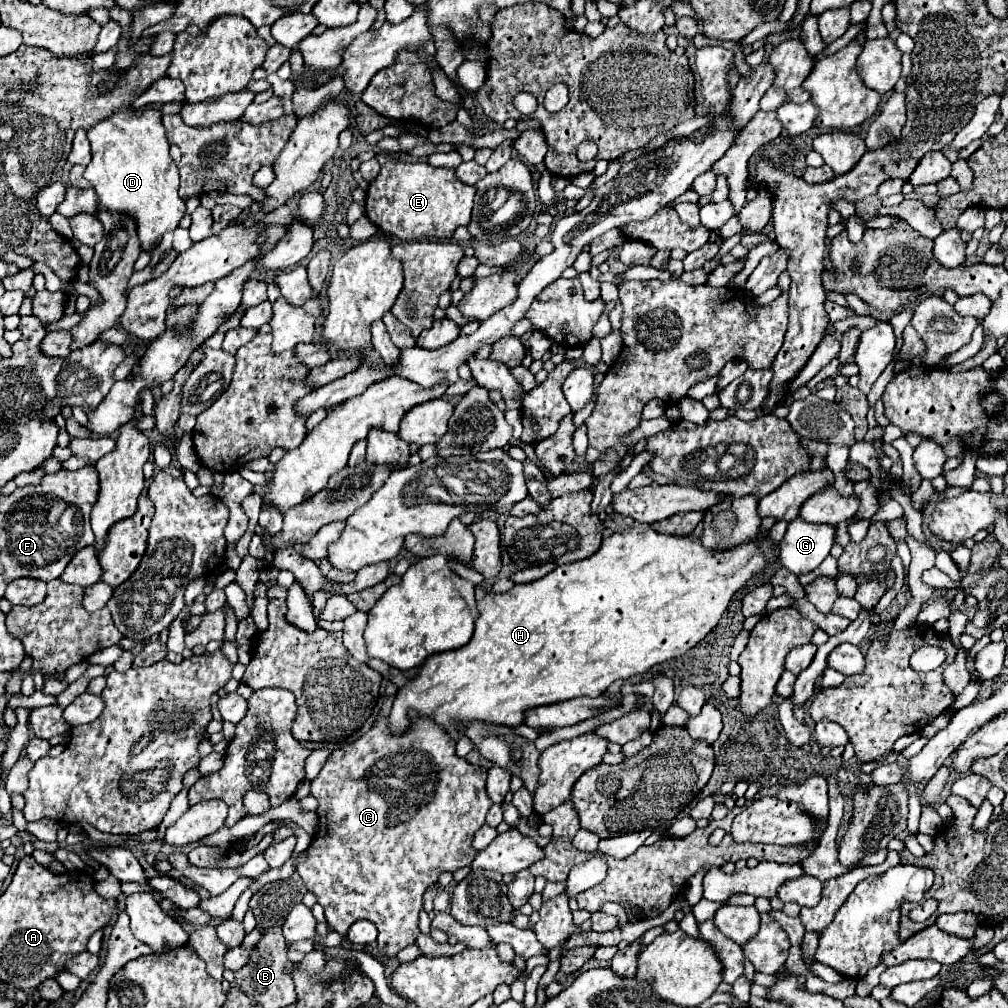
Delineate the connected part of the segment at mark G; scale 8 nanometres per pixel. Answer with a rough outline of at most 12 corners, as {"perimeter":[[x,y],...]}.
{"perimeter":[[796,518],[780,540],[780,564],[808,574],[830,554],[832,526]]}

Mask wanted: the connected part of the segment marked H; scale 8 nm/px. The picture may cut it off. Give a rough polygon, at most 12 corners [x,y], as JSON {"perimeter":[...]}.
{"perimeter":[[650,524],[478,602],[422,662],[462,736],[686,654],[766,566]]}

